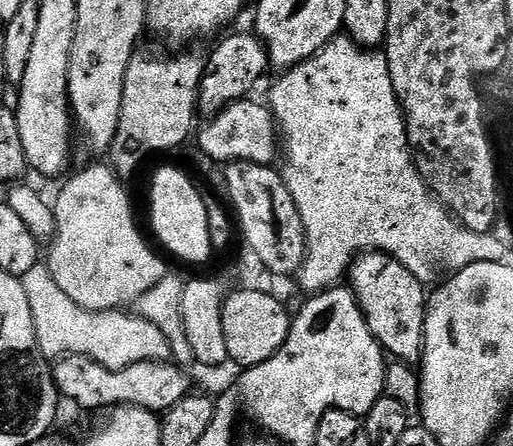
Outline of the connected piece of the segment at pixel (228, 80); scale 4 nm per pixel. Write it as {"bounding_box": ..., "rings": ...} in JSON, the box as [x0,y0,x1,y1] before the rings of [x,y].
{"bounding_box":[197,32,271,118],"rings":[[[256,32],[232,33],[225,35],[230,37],[220,38],[221,45],[214,47],[213,54],[210,52],[205,62],[201,89],[197,92],[197,108],[206,118],[222,113],[231,103],[246,100],[252,94],[249,92],[260,83],[261,76],[271,69],[269,53]]]}

